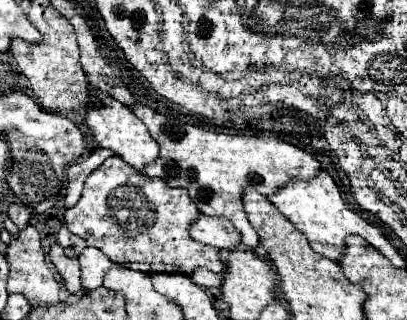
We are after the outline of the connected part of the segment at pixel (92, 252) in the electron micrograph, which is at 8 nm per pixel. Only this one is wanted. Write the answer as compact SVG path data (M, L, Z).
M86 247L80 257L80 269L82 269L82 287L86 287L88 291L98 289L98 285L102 285L104 275L108 273L108 269L114 265L100 249L96 247Z

